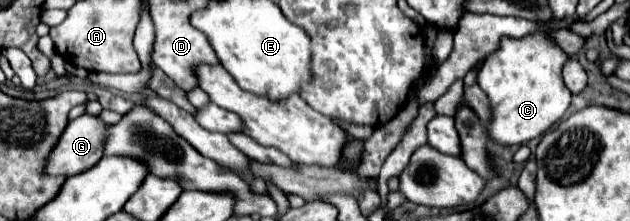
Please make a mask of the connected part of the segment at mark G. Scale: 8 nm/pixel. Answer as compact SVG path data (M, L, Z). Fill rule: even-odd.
M82 115L66 125L66 131L60 135L58 143L52 147L46 163L44 163L44 175L62 175L72 177L78 175L90 167L94 167L102 159L102 141L106 135L106 125L100 121L100 117L94 115Z

